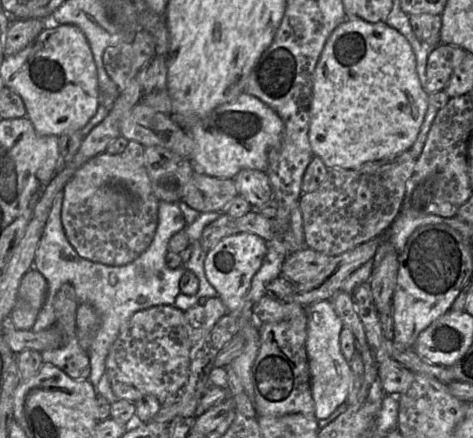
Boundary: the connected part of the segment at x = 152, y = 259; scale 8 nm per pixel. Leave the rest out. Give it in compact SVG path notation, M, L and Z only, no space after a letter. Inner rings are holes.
M59 190L53 200L48 219L37 246L33 269L40 272L47 281L48 292L32 327L39 332L56 323L54 299L60 287L68 283L74 290L78 304L91 305L98 314L99 326L88 350L90 356L90 375L88 381L97 388L106 372L106 358L110 347L117 339L122 325L137 311L157 305L174 305L180 291L180 279L187 271L183 266L172 269L166 264L166 254L170 238L185 230L187 224L178 203L159 201L158 226L150 246L133 262L108 266L82 258L68 241L61 220L64 190Z

